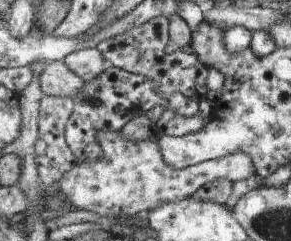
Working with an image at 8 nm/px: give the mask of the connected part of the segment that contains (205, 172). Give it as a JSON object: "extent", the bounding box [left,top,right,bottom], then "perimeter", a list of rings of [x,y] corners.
{"extent":[55,131,256,219],"perimeter":[[[99,131],[97,133],[97,143],[101,145],[101,159],[93,161],[93,163],[76,163],[75,167],[71,167],[59,181],[55,187],[59,189],[59,194],[65,197],[65,201],[72,203],[73,209],[85,209],[93,211],[100,216],[114,217],[121,219],[141,211],[149,211],[149,209],[158,208],[163,201],[177,201],[191,197],[205,183],[211,183],[215,179],[227,179],[231,183],[247,179],[256,173],[255,162],[251,161],[249,155],[243,152],[233,153],[221,159],[206,160],[191,167],[183,169],[173,169],[167,162],[163,161],[162,148],[158,142],[159,137],[155,139],[147,139],[147,141],[129,141],[121,131]]]}

